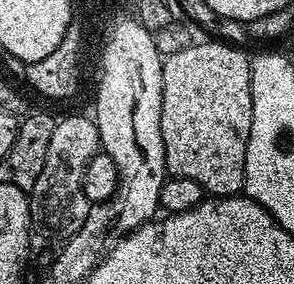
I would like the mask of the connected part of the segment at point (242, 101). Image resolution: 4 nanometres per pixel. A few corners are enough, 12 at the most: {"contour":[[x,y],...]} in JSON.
{"contour":[[249,54],[165,56],[166,169],[214,197],[246,186]]}

